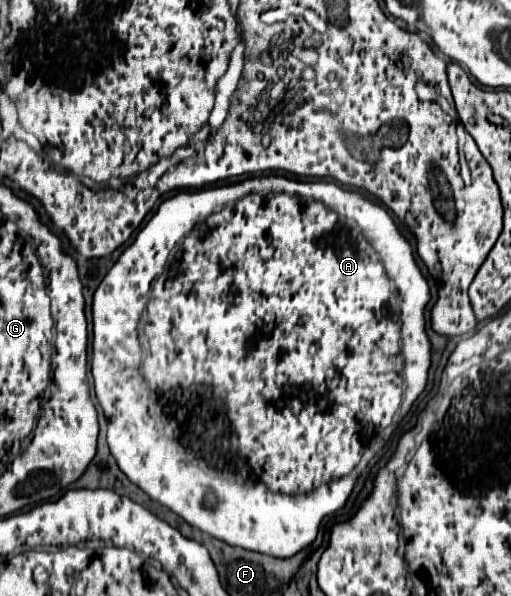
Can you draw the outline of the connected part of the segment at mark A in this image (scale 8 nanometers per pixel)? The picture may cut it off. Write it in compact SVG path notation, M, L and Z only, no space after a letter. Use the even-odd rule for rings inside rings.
M263 175L260 176L260 179L246 179L246 181L242 181L242 183L234 183L230 185L218 186L218 187L208 187L202 188L200 190L181 190L178 192L178 195L174 195L172 199L166 199L166 201L162 201L162 205L158 207L158 211L152 215L152 219L140 229L140 233L136 235L136 239L134 239L134 243L130 245L130 247L126 247L124 249L124 253L120 255L120 259L116 261L116 265L108 271L108 275L102 279L102 283L98 285L98 289L96 289L96 293L94 293L94 303L92 303L92 377L94 377L94 389L96 389L96 397L98 397L98 403L100 403L100 407L102 407L102 411L104 411L104 415L106 415L106 421L108 421L108 445L110 445L110 451L112 451L112 455L114 455L114 459L116 459L116 463L118 463L118 467L126 473L126 477L134 483L134 485L138 485L150 499L154 499L154 501L158 501L160 505L164 505L164 507L168 507L170 511L174 511L176 515L180 515L186 523L190 523L192 527L198 527L200 531L204 531L204 533L208 533L208 535L212 535L212 537L216 537L216 539L220 539L220 541L224 541L224 543L228 543L228 545L236 545L236 547L244 547L244 549L252 549L252 551L260 551L260 553L266 553L266 555L272 555L272 557L292 557L294 553L298 553L300 549L304 549L304 547L308 547L314 539L316 539L316 533L318 533L318 525L320 525L320 521L322 521L322 517L326 517L326 515L330 515L330 513L334 513L334 511L338 511L344 503L346 503L346 499L348 499L348 495L350 495L350 491L352 491L352 487L354 487L354 481L356 481L356 477L352 477L352 475L348 475L356 465L358 465L358 461L362 459L362 455L364 455L364 451L366 451L366 447L368 447L368 443L374 439L374 435L376 435L376 429L384 429L384 427L388 427L390 423L392 423L392 417L394 417L394 413L396 411L400 411L400 413L406 413L408 409L410 410L412 404L414 403L414 399L422 393L422 389L424 389L424 385L426 385L426 375L428 375L428 363L430 363L430 341L428 341L428 337L426 337L426 329L424 329L424 307L426 307L426 303L430 301L430 287L428 287L428 281L424 279L424 275L420 273L420 269L418 269L418 265L416 265L416 261L414 261L414 257L412 257L412 249L410 249L410 243L406 241L406 237L400 233L400 229L398 229L398 225L394 223L394 219L390 217L390 213L382 207L382 205L378 205L378 203L374 203L374 201L370 201L370 199L366 199L362 193L350 193L350 191L342 191L338 184L336 183L328 183L324 180L321 181L296 181L294 179L287 179L283 176L275 176L275 175ZM384 267L388 267L388 275L392 275L392 283L396 283L396 291L400 291L400 303L398 303L398 299L396 299L396 293L392 291L392 287L390 287L390 279L388 279L388 275L386 275L386 269Z

